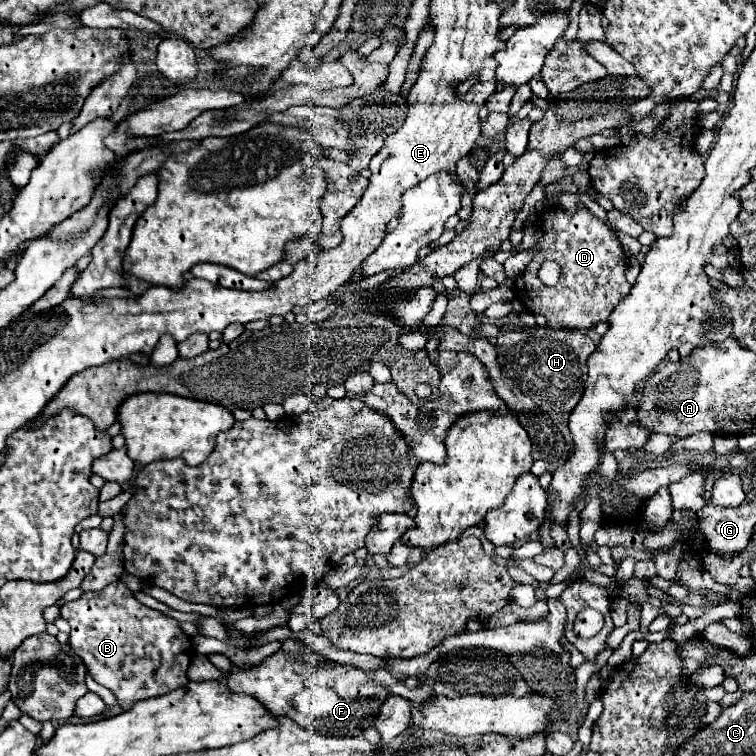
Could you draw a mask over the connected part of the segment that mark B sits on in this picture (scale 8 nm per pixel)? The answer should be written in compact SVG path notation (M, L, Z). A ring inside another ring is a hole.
M120 580L114 584L108 584L100 592L86 592L82 598L66 602L60 614L72 626L72 632L70 632L72 650L84 660L94 680L106 686L108 690L112 690L112 694L116 696L116 702L124 710L130 710L140 700L168 694L190 682L186 672L194 654L192 638L180 628L180 624L174 618L140 604Z

